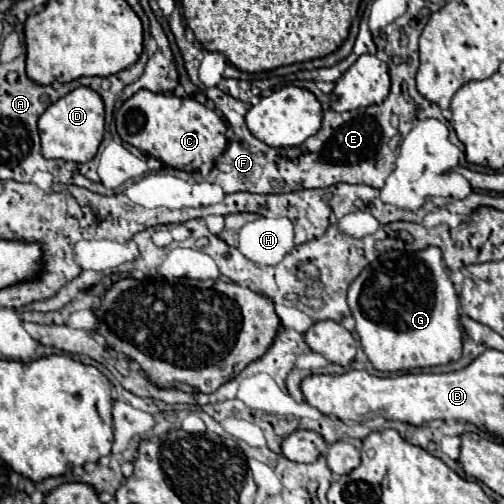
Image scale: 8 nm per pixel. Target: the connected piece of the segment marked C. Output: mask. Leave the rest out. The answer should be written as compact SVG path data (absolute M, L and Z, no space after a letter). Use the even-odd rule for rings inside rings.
M139 90L119 108L117 116L119 136L137 146L147 156L159 158L165 166L179 168L185 172L195 172L205 162L213 162L227 148L227 124L209 106L197 102L195 98L177 98L175 94L157 94L151 90Z

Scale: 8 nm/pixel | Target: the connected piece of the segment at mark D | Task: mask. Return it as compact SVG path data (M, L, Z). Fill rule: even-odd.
M79 86L67 96L51 104L39 118L39 136L45 158L61 158L73 162L89 162L105 134L105 106L103 98L89 86Z

